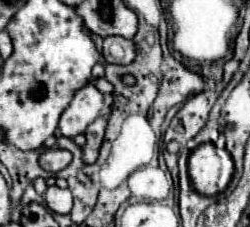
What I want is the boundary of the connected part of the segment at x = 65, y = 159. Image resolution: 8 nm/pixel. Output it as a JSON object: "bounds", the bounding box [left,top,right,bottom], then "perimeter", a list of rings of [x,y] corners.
{"bounds":[38,149,72,173],"perimeter":[[[46,149],[46,151],[38,157],[38,165],[40,165],[44,171],[50,171],[50,173],[62,171],[64,167],[68,167],[70,161],[72,161],[72,153],[66,151],[66,149]]]}

